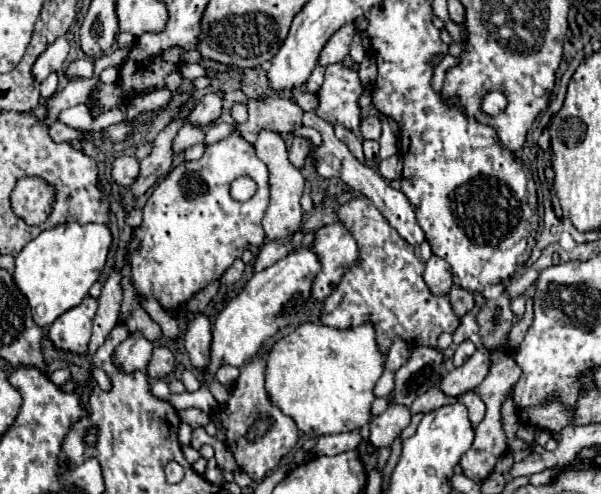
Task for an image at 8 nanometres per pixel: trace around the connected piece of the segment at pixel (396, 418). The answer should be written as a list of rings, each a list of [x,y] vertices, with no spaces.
[[[391,404],[383,414],[371,420],[371,444],[375,448],[391,446],[395,436],[399,436],[411,422],[411,412],[403,404]]]

